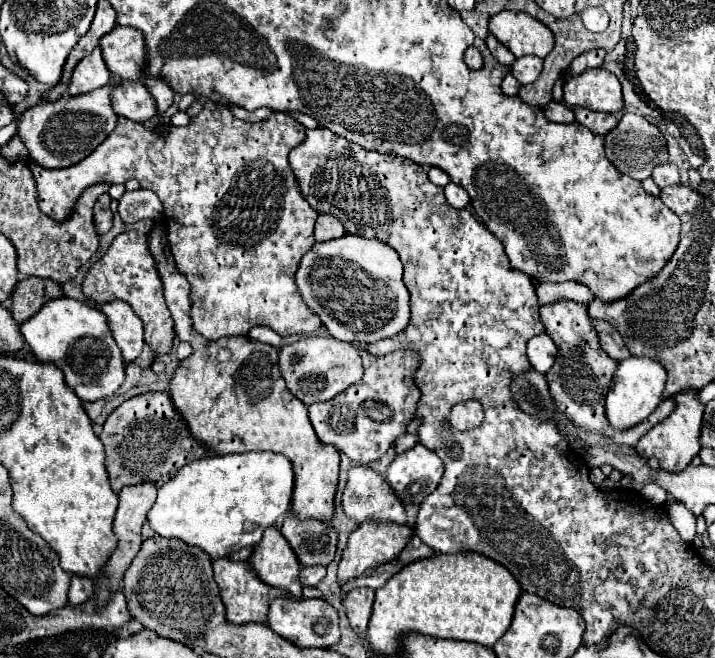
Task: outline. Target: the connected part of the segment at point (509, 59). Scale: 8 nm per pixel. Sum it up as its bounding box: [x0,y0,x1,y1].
[485,34,515,66]

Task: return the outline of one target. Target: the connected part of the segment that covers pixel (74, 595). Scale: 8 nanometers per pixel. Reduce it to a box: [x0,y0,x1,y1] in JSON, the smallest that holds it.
[67,576,93,606]

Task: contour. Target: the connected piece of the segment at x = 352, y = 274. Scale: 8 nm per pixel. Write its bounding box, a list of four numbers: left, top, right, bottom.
[297,234,409,344]

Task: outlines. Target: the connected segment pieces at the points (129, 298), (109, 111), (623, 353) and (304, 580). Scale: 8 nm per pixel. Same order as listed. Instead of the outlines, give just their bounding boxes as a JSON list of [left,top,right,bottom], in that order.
[[85,230,175,356],[19,84,117,168],[591,318,629,362],[299,566,325,586]]

